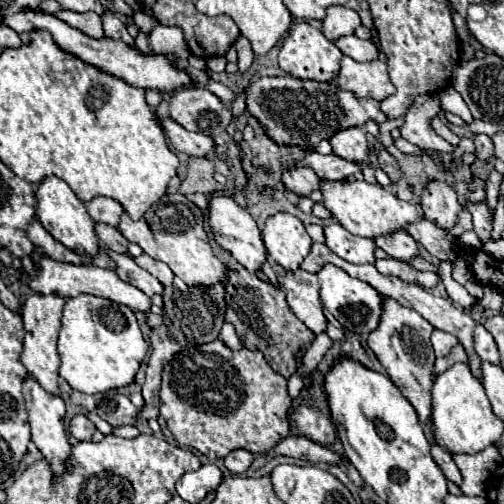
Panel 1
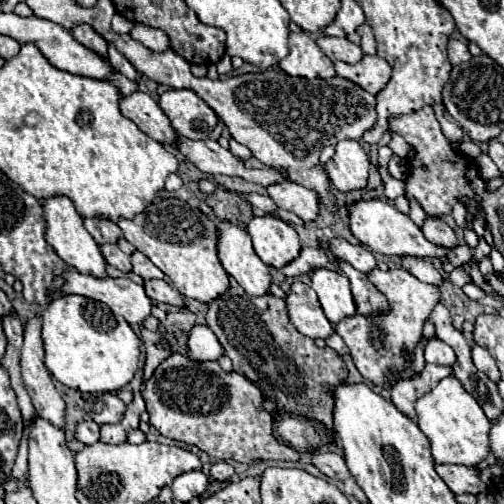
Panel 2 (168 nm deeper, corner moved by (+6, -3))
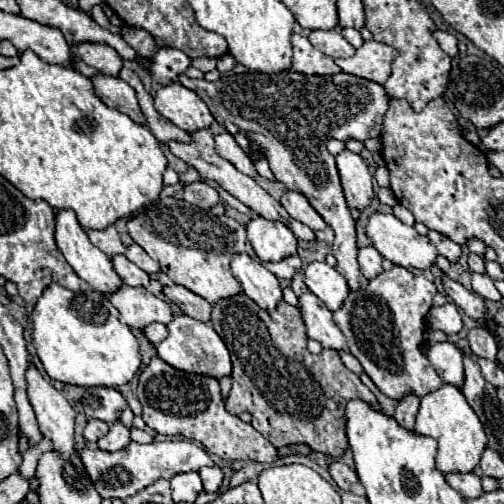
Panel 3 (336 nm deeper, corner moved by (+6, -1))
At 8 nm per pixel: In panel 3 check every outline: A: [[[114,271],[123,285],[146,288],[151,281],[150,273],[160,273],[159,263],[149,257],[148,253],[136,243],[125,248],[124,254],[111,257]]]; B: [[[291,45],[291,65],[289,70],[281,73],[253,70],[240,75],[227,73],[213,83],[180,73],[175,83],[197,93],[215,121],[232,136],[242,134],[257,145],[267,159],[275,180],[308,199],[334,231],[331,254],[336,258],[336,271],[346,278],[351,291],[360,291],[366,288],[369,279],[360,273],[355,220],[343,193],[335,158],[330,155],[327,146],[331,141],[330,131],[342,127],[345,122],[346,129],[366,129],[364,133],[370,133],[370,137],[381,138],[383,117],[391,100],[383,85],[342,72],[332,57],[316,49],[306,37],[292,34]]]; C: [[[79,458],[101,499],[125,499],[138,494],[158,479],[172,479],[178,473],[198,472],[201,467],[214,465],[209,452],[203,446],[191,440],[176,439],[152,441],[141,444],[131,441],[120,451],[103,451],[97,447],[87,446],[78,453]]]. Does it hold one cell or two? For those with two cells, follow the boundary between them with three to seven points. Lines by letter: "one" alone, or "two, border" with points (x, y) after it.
A: two, border (122, 254), (135, 263), (148, 274)
B: two, border (289, 70), (309, 75), (328, 75), (341, 72)
C: one

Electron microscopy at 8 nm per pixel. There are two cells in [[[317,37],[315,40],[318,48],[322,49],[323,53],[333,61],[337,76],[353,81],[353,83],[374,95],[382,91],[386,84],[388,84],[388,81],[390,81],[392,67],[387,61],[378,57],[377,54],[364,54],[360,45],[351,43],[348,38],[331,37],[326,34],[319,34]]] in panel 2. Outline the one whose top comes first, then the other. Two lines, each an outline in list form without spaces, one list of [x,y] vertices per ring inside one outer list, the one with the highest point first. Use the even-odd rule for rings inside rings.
[[[326,34],[317,35],[316,43],[331,61],[345,61],[356,64],[362,59],[364,52],[360,45],[351,43],[348,38],[331,37]]]
[[[364,54],[356,64],[334,61],[333,65],[337,76],[353,81],[374,95],[386,87],[392,74],[391,65],[377,54]]]

